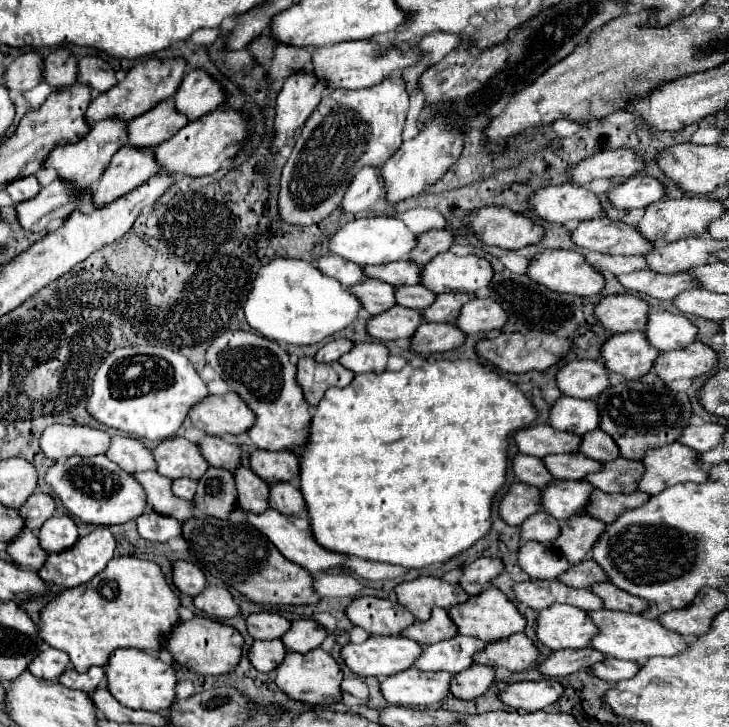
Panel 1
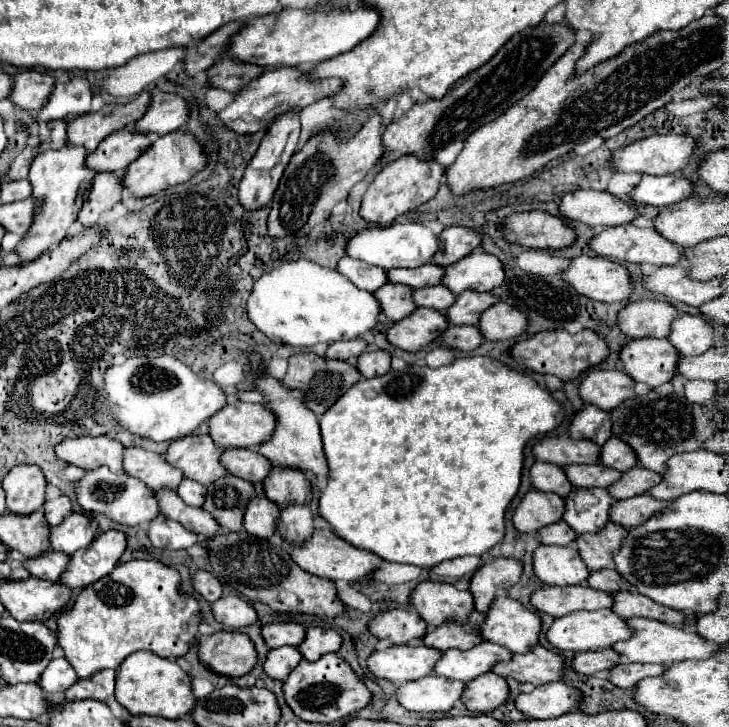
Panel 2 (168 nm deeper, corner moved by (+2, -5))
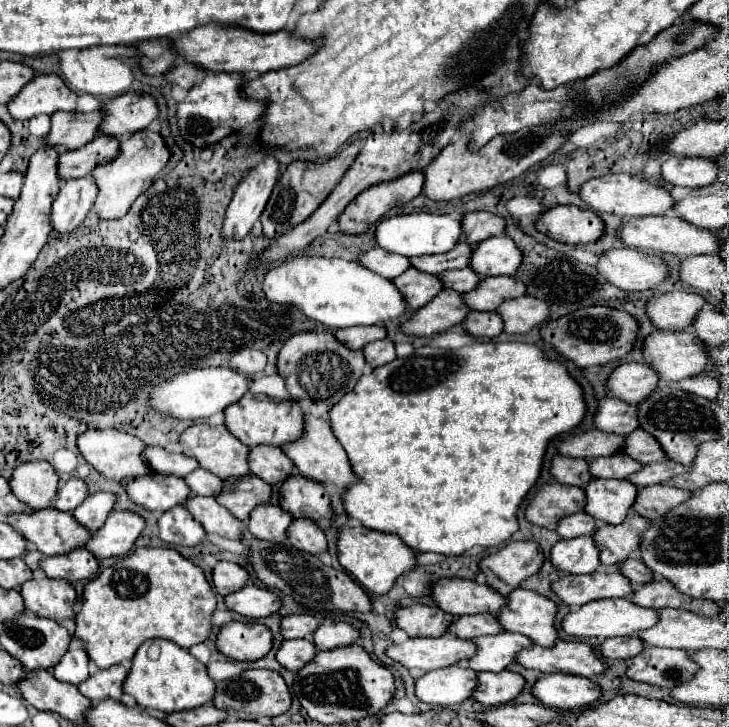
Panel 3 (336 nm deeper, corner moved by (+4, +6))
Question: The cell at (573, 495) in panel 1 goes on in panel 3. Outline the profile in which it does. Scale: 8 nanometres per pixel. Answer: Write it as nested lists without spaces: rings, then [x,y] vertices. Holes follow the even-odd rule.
[[[593,479],[587,489],[585,511],[597,521],[619,525],[625,521],[633,501],[637,497],[637,487],[631,481],[615,479]]]

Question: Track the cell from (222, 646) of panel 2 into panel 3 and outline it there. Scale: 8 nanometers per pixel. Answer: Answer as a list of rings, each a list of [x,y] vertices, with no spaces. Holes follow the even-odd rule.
[[[231,621],[217,635],[217,649],[235,661],[263,659],[273,647],[271,629],[261,623]]]

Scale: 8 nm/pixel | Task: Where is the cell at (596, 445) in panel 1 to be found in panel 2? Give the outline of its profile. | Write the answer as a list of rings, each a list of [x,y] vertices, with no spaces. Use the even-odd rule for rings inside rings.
[[[619,438],[607,440],[601,448],[601,464],[607,468],[615,468],[619,472],[625,472],[627,468],[633,468],[637,464],[635,452]]]

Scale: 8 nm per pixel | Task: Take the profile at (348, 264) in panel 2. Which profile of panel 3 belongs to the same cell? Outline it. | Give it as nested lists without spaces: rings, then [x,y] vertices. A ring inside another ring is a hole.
[[[381,247],[369,251],[369,253],[365,253],[365,255],[361,257],[361,263],[363,263],[367,269],[371,269],[371,271],[375,271],[375,273],[387,277],[387,279],[395,279],[395,277],[399,277],[401,273],[405,273],[405,271],[411,267],[409,261],[411,261],[409,257],[401,257],[401,255],[389,253],[389,251],[381,249]]]

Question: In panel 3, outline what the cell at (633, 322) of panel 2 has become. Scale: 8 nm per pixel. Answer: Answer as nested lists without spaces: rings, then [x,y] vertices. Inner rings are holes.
[[[673,291],[659,295],[647,303],[651,321],[661,331],[685,331],[691,327],[695,313],[705,307],[705,299],[697,293]]]

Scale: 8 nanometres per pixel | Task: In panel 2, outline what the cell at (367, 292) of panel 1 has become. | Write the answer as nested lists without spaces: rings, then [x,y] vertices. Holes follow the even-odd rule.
[[[385,284],[383,288],[375,290],[375,298],[381,304],[381,312],[383,316],[387,316],[389,320],[397,322],[405,316],[409,316],[417,306],[411,300],[411,288],[403,286],[403,284]]]

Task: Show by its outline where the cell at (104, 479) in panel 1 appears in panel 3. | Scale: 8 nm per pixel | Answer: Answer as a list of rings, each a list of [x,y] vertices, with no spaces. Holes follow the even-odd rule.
[[[149,473],[123,485],[127,487],[129,497],[147,511],[169,511],[183,505],[193,495],[189,485],[185,485],[185,479],[173,475]]]

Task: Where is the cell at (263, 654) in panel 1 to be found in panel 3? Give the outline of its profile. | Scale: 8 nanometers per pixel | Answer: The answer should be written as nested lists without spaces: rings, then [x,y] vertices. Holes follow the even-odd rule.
[[[293,639],[293,641],[283,641],[281,649],[277,651],[277,661],[289,671],[299,671],[309,661],[313,661],[315,655],[317,647],[309,639]]]

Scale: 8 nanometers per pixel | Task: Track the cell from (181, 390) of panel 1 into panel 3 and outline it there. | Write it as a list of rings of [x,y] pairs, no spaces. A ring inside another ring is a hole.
[[[207,367],[191,369],[189,373],[179,373],[173,379],[165,379],[151,389],[149,405],[161,413],[177,419],[207,419],[213,413],[225,411],[233,401],[239,401],[249,391],[251,379],[229,367]]]

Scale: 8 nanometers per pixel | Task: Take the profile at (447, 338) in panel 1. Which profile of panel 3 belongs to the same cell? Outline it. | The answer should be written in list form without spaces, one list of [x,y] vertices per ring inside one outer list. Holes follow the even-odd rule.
[[[471,311],[467,319],[463,321],[465,329],[473,337],[487,337],[493,339],[503,333],[503,319],[499,313],[481,313],[481,311]]]

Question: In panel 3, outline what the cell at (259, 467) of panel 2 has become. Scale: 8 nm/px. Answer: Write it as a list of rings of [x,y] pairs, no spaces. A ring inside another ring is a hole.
[[[257,445],[249,453],[251,473],[269,485],[281,485],[293,473],[293,461],[281,451],[281,447]]]

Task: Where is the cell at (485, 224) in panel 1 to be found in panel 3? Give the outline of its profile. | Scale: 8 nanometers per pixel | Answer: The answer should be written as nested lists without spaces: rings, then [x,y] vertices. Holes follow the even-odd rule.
[[[559,205],[559,207],[547,209],[541,215],[537,229],[553,237],[555,241],[571,243],[571,245],[579,245],[579,243],[585,245],[585,243],[593,243],[603,237],[605,223],[591,209]]]

